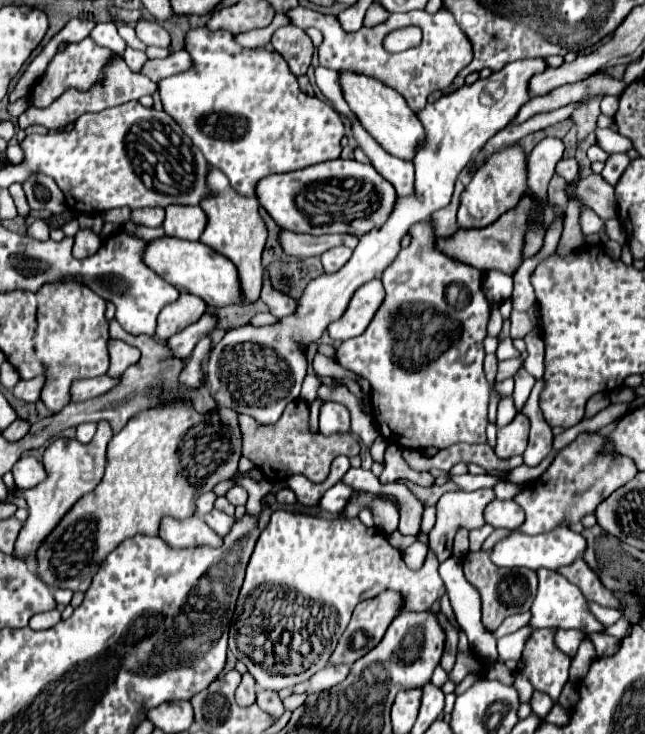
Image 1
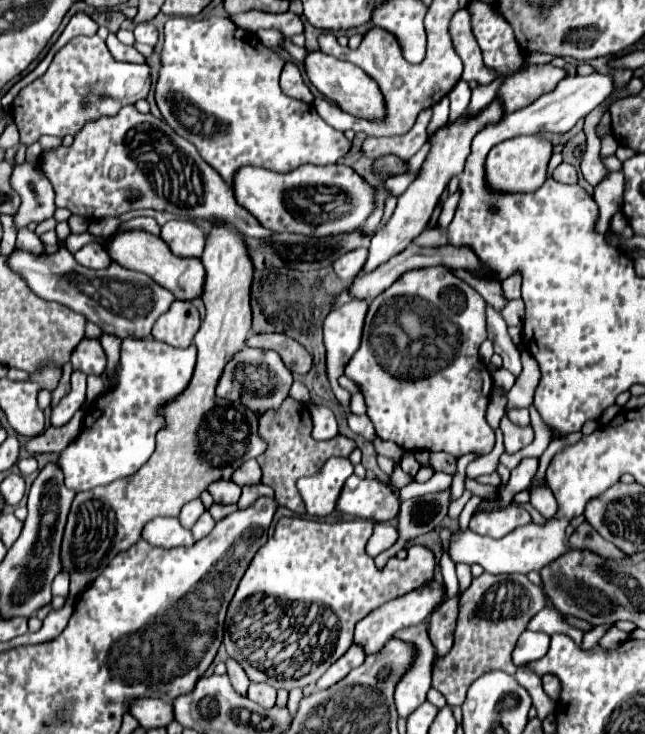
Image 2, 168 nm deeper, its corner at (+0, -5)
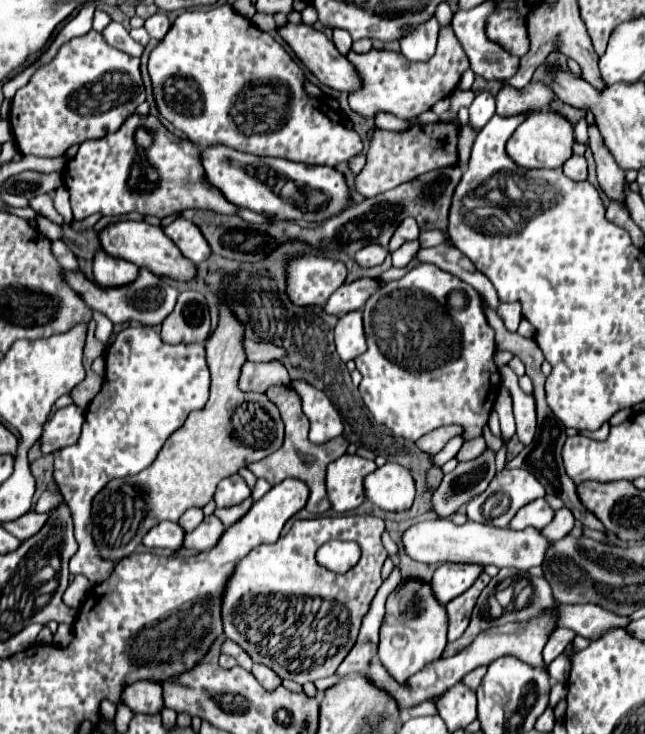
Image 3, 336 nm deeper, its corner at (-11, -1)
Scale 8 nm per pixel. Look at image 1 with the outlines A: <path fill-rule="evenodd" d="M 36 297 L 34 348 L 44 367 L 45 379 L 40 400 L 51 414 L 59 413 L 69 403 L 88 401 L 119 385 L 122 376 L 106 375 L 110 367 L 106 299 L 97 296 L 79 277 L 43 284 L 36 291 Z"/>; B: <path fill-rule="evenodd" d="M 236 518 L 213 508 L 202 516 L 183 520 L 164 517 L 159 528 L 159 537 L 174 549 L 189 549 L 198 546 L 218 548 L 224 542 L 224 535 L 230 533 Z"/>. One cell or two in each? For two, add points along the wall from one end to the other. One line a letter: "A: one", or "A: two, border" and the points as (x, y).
A: two, border (105, 374), (76, 379), (71, 384), (72, 401)
B: two, border (203, 517), (203, 520), (215, 532), (223, 536)

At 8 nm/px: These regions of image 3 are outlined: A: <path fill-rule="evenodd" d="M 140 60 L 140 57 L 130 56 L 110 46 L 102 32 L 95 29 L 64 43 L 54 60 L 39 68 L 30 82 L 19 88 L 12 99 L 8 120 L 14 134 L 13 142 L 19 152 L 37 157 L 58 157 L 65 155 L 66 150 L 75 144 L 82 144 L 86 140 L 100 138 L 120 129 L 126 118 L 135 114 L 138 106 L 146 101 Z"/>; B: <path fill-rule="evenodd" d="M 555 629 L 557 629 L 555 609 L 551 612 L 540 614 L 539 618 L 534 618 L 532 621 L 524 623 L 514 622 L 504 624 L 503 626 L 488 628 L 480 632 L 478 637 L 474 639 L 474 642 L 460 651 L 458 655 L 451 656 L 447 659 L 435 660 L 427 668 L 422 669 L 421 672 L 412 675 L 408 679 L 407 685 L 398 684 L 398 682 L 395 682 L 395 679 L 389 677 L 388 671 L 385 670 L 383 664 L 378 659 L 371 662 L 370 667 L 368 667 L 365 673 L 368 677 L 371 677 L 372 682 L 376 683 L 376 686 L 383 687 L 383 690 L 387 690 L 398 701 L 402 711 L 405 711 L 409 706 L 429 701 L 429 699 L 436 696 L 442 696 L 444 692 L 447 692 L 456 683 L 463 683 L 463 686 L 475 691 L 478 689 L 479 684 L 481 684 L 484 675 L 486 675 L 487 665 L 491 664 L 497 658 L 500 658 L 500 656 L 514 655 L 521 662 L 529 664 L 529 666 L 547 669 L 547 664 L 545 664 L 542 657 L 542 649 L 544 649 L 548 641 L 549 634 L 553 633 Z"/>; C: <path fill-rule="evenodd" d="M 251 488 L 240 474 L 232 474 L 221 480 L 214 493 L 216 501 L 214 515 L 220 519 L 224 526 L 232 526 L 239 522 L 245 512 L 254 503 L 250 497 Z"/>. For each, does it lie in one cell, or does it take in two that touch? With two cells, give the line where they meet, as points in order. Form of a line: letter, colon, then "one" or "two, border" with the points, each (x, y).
A: one
B: two, border (486, 665), (483, 664), (471, 669), (460, 680), (461, 682)
C: two, border (249, 497), (234, 505), (216, 507)

